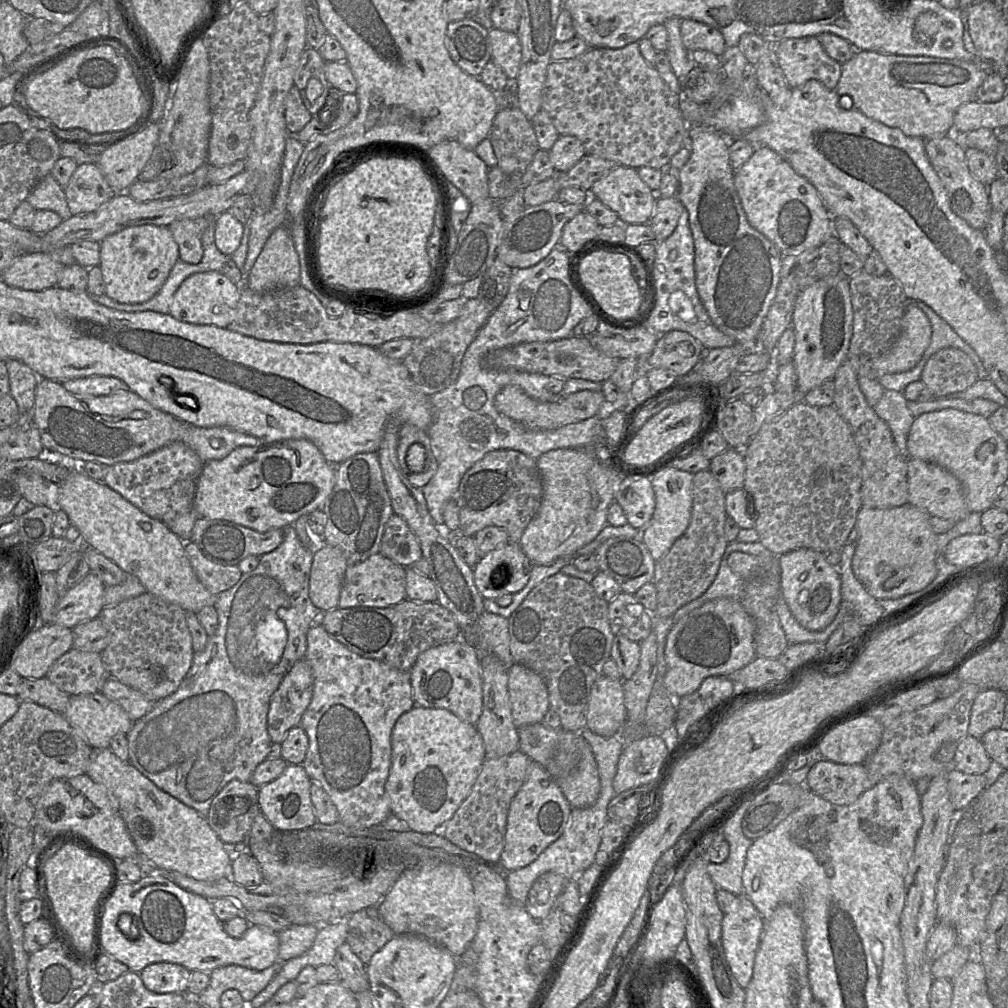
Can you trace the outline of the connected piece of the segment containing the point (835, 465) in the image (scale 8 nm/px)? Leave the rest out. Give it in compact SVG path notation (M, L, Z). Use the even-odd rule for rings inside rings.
M797 401L776 420L763 425L742 451L745 461L743 489L755 510L759 542L775 556L801 548L819 552L842 550L862 507L862 471L851 429L834 405L817 407Z

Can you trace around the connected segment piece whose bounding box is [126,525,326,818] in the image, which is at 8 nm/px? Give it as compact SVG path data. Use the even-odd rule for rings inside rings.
M294 526L285 527L283 542L273 551L260 556L259 564L255 570L242 573L241 578L233 587L216 596L214 607L219 621L217 631L213 636L208 636L207 644L202 651L194 652L192 665L178 689L162 700L154 702L152 709L145 716L135 721L131 730L126 734L129 751L128 762L159 789L186 806L193 808L204 818L207 818L213 799L230 781L249 782L256 767L267 759L272 744L267 731L271 697L291 667L305 658L307 633L312 625L317 624L319 619L321 621L323 613L326 612L316 607L309 597L309 580L313 557L313 551L301 543Z

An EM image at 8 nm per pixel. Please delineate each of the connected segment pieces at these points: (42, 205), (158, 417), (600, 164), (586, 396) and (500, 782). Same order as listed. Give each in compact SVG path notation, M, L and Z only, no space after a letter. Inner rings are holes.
M50 173L32 188L25 200L36 211L54 211L62 220L67 220L72 216L67 205L64 189Z
M39 378L35 390L35 404L30 421L37 427L41 442L47 453L52 453L56 461L73 459L84 463L95 461L104 466L119 462L130 462L152 453L171 442L182 442L191 448L202 461L220 460L241 446L257 446L261 440L255 436L231 429L229 427L198 427L180 420L166 412L153 407L146 400L131 390L119 391L109 395L79 395L67 391L62 383Z
M586 154L567 172L556 172L557 191L568 187L589 191L594 182L607 175L616 166L618 165L613 161Z
M507 386L500 390L495 396L495 407L503 415L509 417L515 422L523 425L524 427L531 430L554 430L563 427L568 424L578 423L597 415L605 405L605 397L601 392L594 392L588 390L582 390L569 395L558 394L559 398L554 402L539 402L529 397L520 387L518 386Z
M521 750L498 758L486 758L472 790L445 824L445 837L455 845L497 866L504 848L510 803L526 780L530 758Z

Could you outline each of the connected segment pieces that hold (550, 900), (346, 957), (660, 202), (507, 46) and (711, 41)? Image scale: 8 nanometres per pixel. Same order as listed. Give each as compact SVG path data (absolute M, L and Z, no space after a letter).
M545 872L535 879L527 896L525 909L535 919L544 919L566 885L566 878Z
M347 942L337 948L334 965L340 973L340 982L352 993L357 995L369 989L367 965L352 952Z
M677 197L657 198L649 225L655 235L655 243L668 238L675 230L684 207Z
M497 28L488 30L491 44L491 60L499 66L510 81L518 75L522 49L518 35Z
M681 20L681 38L689 51L706 50L720 57L726 49L722 33L707 24L692 20Z

